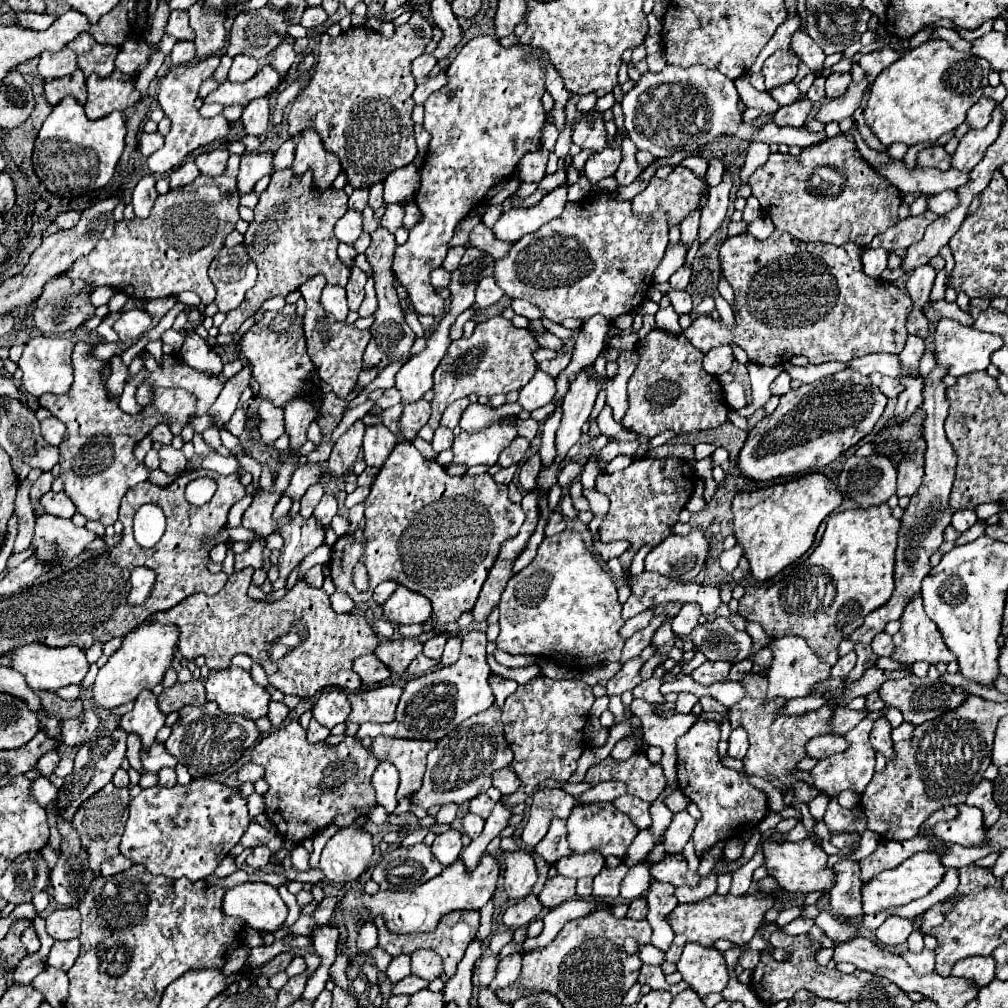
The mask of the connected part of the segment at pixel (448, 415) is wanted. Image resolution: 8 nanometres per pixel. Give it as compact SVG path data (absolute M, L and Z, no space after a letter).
M458 399L458 401L454 401L454 405L448 405L446 411L444 411L444 415L442 415L440 425L448 427L448 429L454 429L458 425L458 421L460 421L462 411L468 407L468 403L470 403L468 399Z

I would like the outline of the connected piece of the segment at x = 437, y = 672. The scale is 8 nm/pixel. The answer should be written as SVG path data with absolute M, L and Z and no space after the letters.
M470 631L462 637L462 653L458 661L450 667L438 667L406 683L400 697L394 723L362 723L358 737L402 737L402 739L432 739L440 741L450 731L454 731L464 719L486 711L494 705L494 695L490 689L492 671L486 663L486 635L480 631Z

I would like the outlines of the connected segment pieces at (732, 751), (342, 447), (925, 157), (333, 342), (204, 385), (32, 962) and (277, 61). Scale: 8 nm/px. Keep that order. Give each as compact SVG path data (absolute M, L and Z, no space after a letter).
M734 729L730 739L728 739L728 757L732 759L744 759L746 751L750 747L748 733L744 729Z
M358 419L334 445L332 455L328 459L328 471L330 471L330 479L338 481L342 479L348 471L350 465L356 463L360 447L362 447L362 437L364 437L364 423Z
M928 147L924 151L918 153L918 167L920 169L928 169L928 167L936 167L940 171L946 171L950 169L950 155L944 151L944 147Z
M312 277L302 285L300 293L306 299L306 319L304 319L304 333L306 333L306 347L308 355L314 363L314 367L320 373L320 379L330 385L330 389L340 397L346 399L346 395L354 389L354 383L358 379L358 373L362 371L362 353L370 339L370 331L360 331L354 325L346 325L344 321L334 321L322 305L320 305L320 293L326 285L324 277Z
M142 351L142 361L144 361L144 369L148 371L148 377L136 389L136 401L142 407L146 407L146 405L150 405L154 401L154 389L156 387L164 387L164 389L186 389L188 393L192 393L196 397L196 415L200 417L200 415L204 415L208 411L208 407L216 401L216 397L220 395L220 391L224 387L222 381L216 375L208 375L204 371L198 371L198 369L186 365L178 355L164 353L162 359L160 359L160 363L158 363L148 351Z
M40 915L32 921L32 925L34 925L34 929L38 933L38 939L40 939L42 947L40 947L38 953L34 953L34 957L24 957L20 961L20 965L16 967L16 971L14 971L14 983L20 983L20 985L28 985L42 971L42 965L44 965L44 961L48 957L48 951L50 951L52 943L54 943L54 939L50 939L50 935L46 933L44 919Z
M286 37L276 49L274 49L274 53L272 53L272 67L278 71L278 73L288 73L288 69L292 69L292 65L296 63L296 59L298 59L298 55L294 53L294 49L292 49L292 37Z

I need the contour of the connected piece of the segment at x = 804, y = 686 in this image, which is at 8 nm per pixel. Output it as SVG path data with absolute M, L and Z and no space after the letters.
M780 637L780 639L772 639L768 645L774 653L774 661L772 667L768 669L768 701L774 697L806 697L816 683L820 683L822 679L830 677L830 665L822 663L812 649L806 645L806 641L802 637Z

